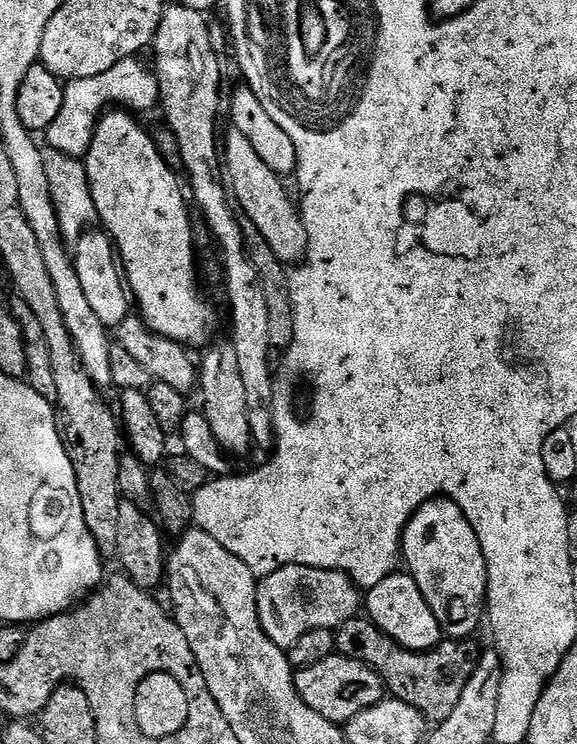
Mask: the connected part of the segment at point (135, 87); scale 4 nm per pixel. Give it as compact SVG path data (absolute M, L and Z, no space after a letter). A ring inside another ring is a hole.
M139 57L121 60L117 65L91 78L69 80L65 83L62 107L58 117L45 129L48 148L76 159L83 159L93 141L93 132L100 117L109 106L121 106L136 114L148 112L160 101L160 87L155 73L141 63Z

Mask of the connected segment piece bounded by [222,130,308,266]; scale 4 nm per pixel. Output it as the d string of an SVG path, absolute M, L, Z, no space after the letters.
M235 130L229 133L229 136L222 140L222 160L231 184L231 195L236 196L240 203L239 211L248 216L254 226L258 226L262 238L266 238L270 250L274 250L280 261L286 266L301 263L308 255L306 228L300 217L299 207L284 189L285 181L277 172L270 170L266 162L262 162L262 157L254 151L254 146L250 146L250 141L243 134Z

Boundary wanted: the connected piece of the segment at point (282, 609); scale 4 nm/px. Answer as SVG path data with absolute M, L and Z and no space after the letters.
M287 564L259 581L256 605L262 630L270 642L287 650L307 631L335 630L346 621L357 619L359 612L356 611L362 608L362 592L344 572Z

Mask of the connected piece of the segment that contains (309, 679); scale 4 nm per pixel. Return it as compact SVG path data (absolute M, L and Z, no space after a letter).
M339 654L324 657L313 665L306 665L295 673L294 679L302 702L306 702L310 710L318 710L322 718L341 726L347 725L359 712L374 706L386 696L384 679L376 671L361 660Z

